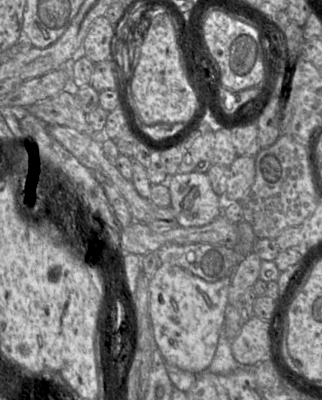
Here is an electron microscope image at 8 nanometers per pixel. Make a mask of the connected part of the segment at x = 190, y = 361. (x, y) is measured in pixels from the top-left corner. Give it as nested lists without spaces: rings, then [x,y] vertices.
[[[163,263],[149,284],[148,311],[157,348],[166,364],[192,373],[206,372],[214,358],[229,305],[231,276],[207,282],[189,271]]]

